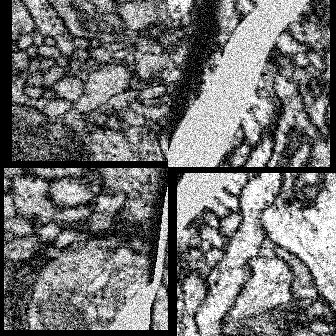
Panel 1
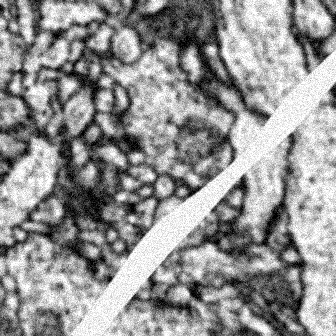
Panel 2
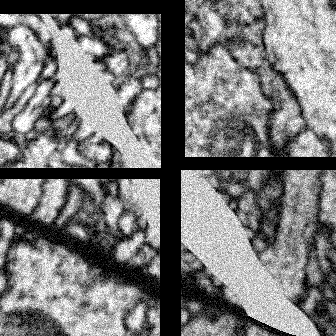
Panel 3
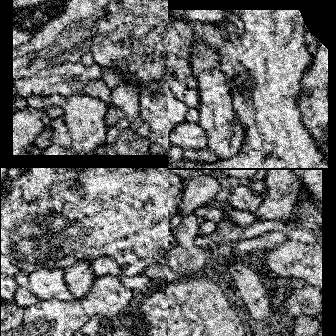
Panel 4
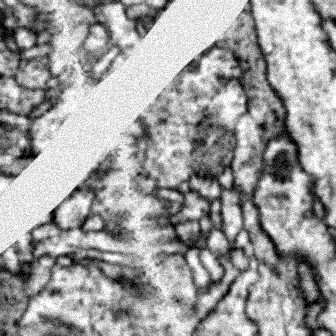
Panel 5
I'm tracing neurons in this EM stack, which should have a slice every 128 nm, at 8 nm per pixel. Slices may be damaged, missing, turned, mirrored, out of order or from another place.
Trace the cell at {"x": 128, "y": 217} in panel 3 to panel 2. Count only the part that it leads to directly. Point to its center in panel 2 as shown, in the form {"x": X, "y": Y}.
{"x": 144, "y": 173}

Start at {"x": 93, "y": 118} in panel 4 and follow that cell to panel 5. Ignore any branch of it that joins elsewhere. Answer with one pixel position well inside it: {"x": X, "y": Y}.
{"x": 47, "y": 130}

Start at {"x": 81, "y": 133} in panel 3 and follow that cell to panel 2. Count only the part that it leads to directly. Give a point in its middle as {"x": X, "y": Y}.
{"x": 126, "y": 43}

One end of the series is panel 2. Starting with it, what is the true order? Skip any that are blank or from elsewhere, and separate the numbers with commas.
2, 3, 5, 1, 4

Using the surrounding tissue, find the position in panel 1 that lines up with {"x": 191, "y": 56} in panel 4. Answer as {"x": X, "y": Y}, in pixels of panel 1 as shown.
{"x": 266, "y": 84}

